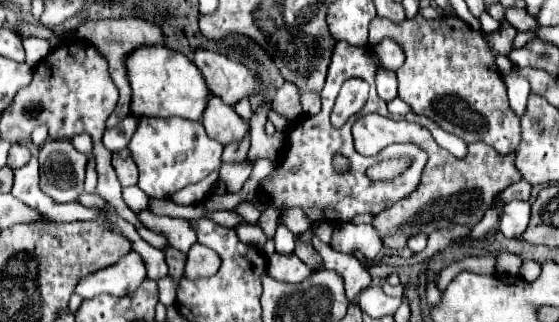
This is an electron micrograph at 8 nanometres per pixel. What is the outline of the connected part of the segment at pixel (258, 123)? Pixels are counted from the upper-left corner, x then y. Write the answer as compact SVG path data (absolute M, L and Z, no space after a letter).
M262 104L254 112L254 116L250 118L250 150L248 150L250 162L256 162L260 158L278 160L278 154L284 146L284 138L281 132L276 132L272 136L268 136L264 132L268 112L270 112L270 104Z

